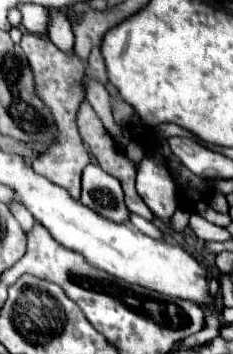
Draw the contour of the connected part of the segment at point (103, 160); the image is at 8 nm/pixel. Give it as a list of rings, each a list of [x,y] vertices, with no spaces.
[[[87,100],[79,108],[77,126],[79,126],[79,134],[81,134],[83,142],[89,144],[91,154],[95,156],[97,164],[107,174],[111,174],[113,178],[117,178],[121,182],[127,208],[131,212],[143,216],[145,220],[151,220],[153,218],[151,210],[145,206],[141,196],[135,192],[135,166],[131,166],[131,162],[127,162],[127,156],[117,148],[115,140],[107,134],[103,122],[93,112],[93,108],[89,106]]]

